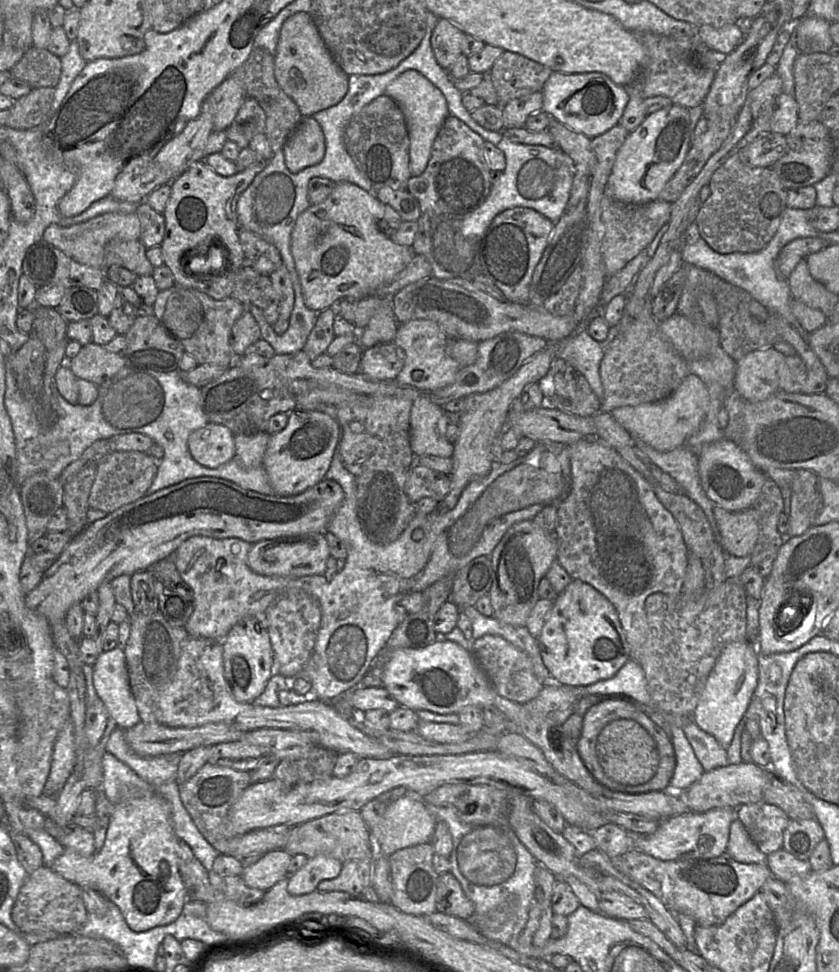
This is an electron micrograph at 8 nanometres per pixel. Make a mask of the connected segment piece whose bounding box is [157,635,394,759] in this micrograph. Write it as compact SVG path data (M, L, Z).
M189 636L182 647L178 670L158 700L158 720L176 728L193 728L209 723L226 723L240 731L261 728L281 730L313 730L323 735L324 748L337 753L353 753L358 758L385 759L393 756L385 745L364 734L322 700L279 708L255 706L236 701L228 692L224 678L223 641Z

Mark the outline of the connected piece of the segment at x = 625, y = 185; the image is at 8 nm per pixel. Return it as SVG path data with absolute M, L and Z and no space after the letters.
M672 103L647 114L641 124L628 134L616 154L606 183L611 198L634 204L658 199L660 192L682 164L691 144L689 108Z

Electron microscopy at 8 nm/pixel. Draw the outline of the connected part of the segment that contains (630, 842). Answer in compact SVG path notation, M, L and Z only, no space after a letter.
M614 823L605 824L593 830L591 836L597 849L610 859L620 856L634 848L634 839L627 830Z

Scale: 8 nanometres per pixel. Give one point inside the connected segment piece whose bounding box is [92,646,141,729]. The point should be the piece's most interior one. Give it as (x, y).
(110, 676)

